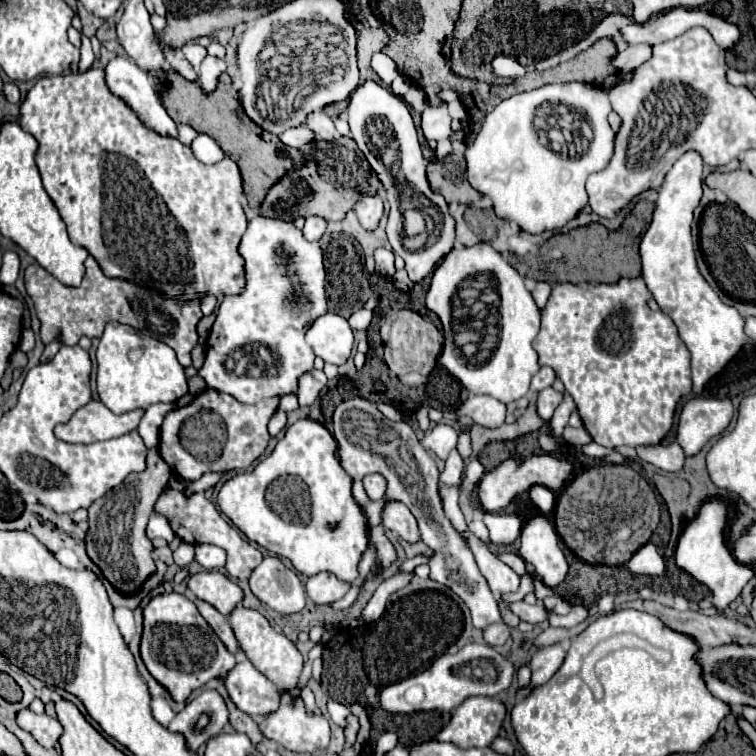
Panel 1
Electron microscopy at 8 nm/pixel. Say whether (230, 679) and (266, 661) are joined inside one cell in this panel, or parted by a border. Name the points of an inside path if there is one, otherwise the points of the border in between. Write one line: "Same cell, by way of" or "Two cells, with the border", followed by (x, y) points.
Two cells, with the border (243, 658), (249, 659), (254, 664), (254, 667), (261, 674), (264, 674), (264, 677), (267, 677), (280, 689), (291, 691), (297, 687)

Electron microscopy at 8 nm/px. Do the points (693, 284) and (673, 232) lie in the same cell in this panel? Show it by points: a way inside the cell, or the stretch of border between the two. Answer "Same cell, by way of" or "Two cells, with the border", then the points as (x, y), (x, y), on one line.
Same cell, by way of (665, 266)

